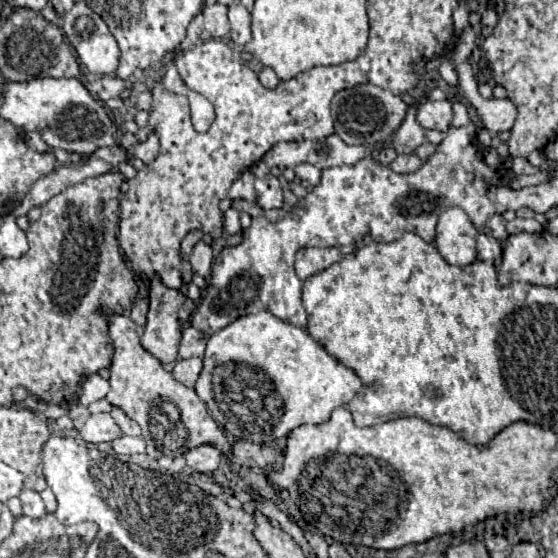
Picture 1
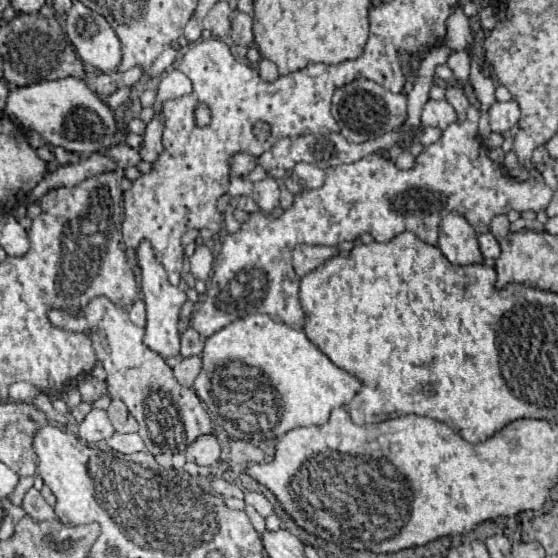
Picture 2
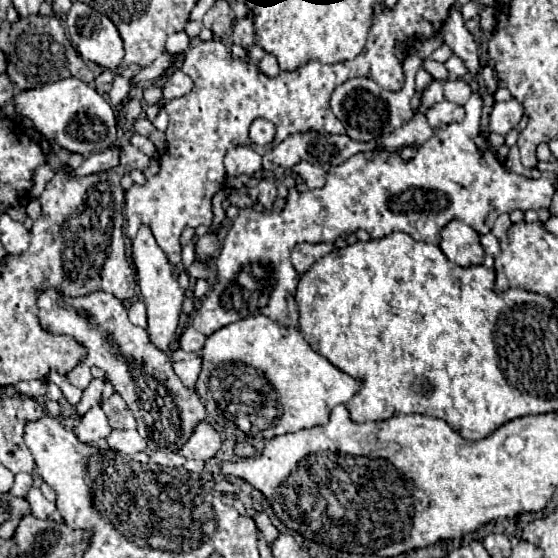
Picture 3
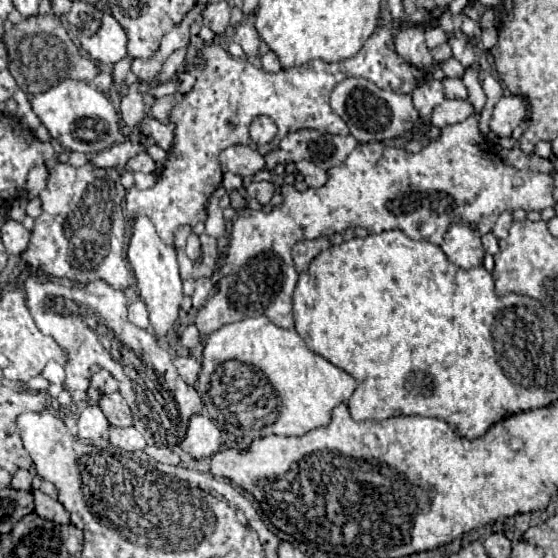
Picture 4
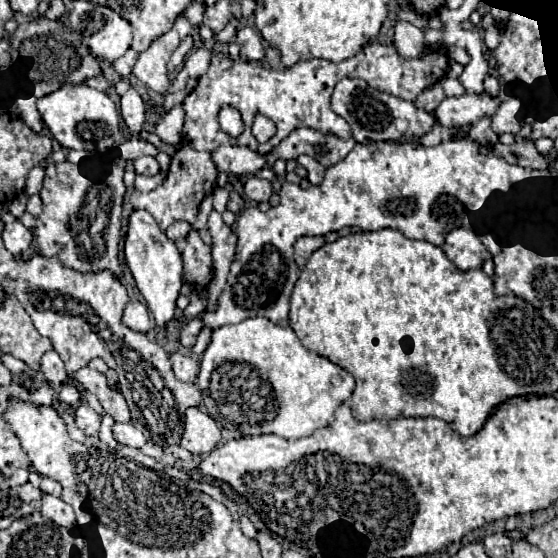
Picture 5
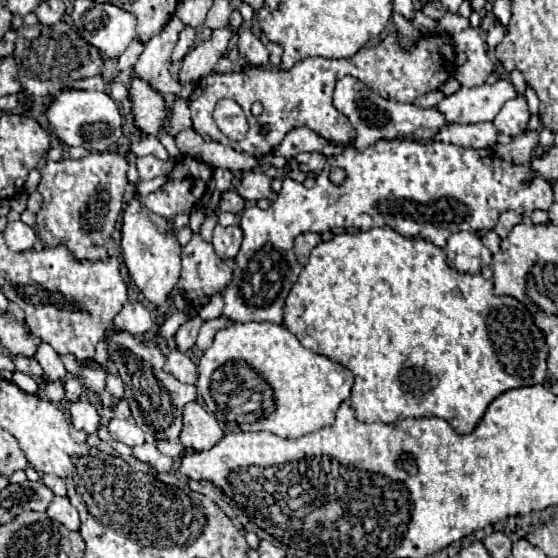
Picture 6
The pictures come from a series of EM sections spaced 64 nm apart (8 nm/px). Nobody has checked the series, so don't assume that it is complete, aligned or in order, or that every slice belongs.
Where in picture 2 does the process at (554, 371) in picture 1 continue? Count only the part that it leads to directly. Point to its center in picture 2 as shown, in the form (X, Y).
(429, 338)

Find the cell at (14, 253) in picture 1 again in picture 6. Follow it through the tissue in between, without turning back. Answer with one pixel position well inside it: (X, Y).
(19, 237)

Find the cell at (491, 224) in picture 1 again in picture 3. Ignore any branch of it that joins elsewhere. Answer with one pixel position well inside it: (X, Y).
(500, 229)

